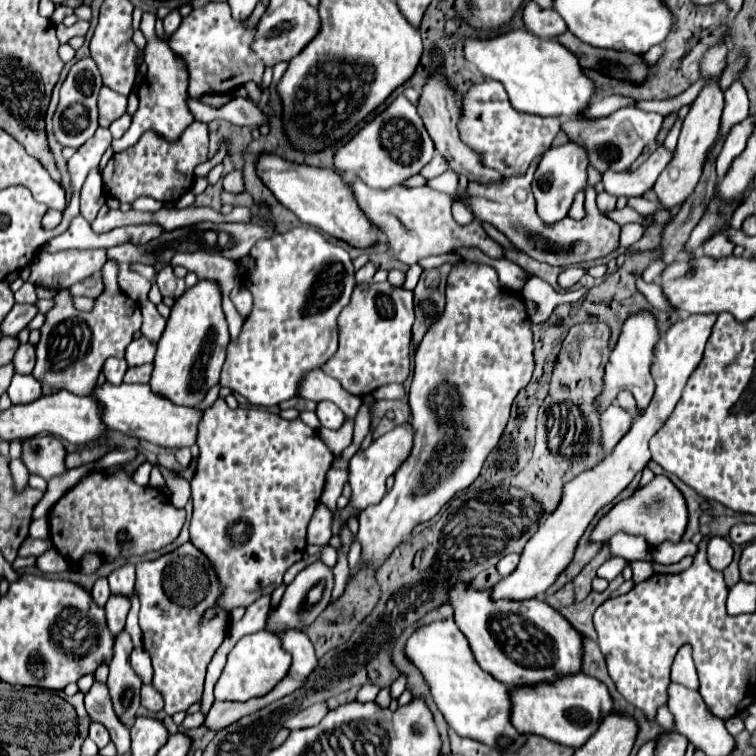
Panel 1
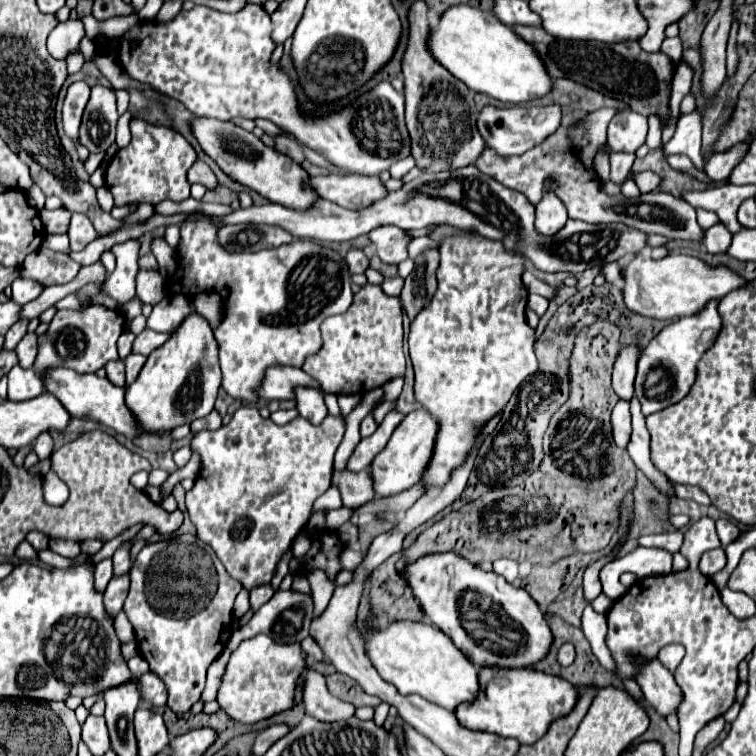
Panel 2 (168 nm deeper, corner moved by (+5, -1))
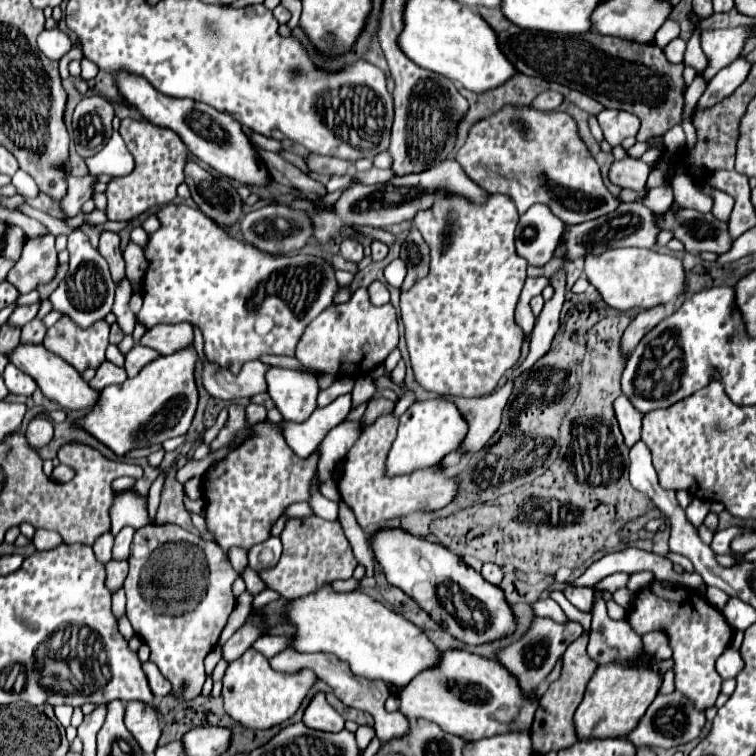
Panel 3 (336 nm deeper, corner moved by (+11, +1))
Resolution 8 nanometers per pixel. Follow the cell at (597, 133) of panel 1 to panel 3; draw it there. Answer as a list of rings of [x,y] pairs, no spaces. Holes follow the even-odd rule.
[[[601,110],[597,114],[597,120],[605,140],[611,146],[619,146],[627,136],[635,136],[639,130],[637,116],[623,110]]]

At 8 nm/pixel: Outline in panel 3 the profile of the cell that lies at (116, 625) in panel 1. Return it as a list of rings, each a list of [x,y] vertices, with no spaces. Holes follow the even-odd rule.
[[[111,558],[109,564],[105,564],[107,568],[107,586],[109,590],[117,590],[123,586],[123,580],[125,580],[125,574],[127,574],[127,560],[115,560]]]

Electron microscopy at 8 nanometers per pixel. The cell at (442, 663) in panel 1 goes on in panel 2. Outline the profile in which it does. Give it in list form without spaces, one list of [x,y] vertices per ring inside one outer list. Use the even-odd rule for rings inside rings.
[[[411,620],[391,622],[385,630],[371,630],[365,650],[383,680],[393,684],[401,694],[419,694],[451,712],[461,702],[473,702],[479,694],[479,670],[475,670],[475,664],[455,648],[447,634],[431,624]]]

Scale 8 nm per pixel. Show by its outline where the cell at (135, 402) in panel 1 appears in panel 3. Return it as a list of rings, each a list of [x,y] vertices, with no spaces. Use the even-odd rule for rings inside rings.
[[[19,344],[17,348],[11,350],[11,354],[7,356],[9,362],[13,362],[17,368],[21,368],[25,374],[29,374],[37,386],[41,388],[41,392],[57,402],[59,406],[67,408],[67,410],[79,410],[79,408],[93,408],[97,398],[99,398],[99,392],[95,392],[83,378],[81,374],[71,366],[67,364],[61,356],[45,350],[43,344]]]

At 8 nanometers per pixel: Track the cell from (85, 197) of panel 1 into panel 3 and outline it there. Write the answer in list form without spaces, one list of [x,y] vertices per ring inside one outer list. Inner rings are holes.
[[[75,230],[69,236],[67,250],[69,250],[69,272],[65,280],[57,286],[57,290],[49,296],[49,300],[53,302],[55,310],[69,314],[69,318],[77,326],[89,328],[91,324],[95,324],[97,320],[103,320],[111,312],[113,302],[115,302],[115,284],[111,280],[105,258],[101,258],[99,250],[91,246],[89,238],[81,230]]]

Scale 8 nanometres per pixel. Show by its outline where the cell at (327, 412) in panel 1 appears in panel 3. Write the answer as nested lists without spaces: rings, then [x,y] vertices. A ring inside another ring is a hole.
[[[273,366],[265,372],[265,382],[267,394],[285,420],[303,422],[315,410],[315,400],[319,394],[315,376]]]

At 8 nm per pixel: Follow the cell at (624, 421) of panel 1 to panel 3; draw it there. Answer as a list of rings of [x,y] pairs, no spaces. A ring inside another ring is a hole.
[[[623,394],[615,400],[615,414],[617,414],[617,420],[619,420],[621,432],[625,436],[625,444],[631,448],[641,438],[643,414]]]

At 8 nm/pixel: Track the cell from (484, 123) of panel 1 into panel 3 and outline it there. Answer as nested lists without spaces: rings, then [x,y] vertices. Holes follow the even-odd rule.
[[[545,90],[545,92],[541,92],[541,94],[533,100],[533,108],[543,110],[543,112],[549,112],[549,110],[557,110],[561,102],[563,102],[563,96],[561,96],[559,92]]]

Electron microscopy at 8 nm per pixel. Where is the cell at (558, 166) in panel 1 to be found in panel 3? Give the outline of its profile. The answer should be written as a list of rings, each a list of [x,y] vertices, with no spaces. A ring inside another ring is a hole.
[[[531,206],[531,210],[519,218],[515,250],[527,264],[541,268],[553,258],[563,230],[565,224],[547,206]]]

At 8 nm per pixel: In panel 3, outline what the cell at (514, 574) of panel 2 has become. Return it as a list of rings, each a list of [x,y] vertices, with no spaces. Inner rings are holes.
[[[483,564],[481,576],[483,576],[487,582],[491,582],[491,584],[497,586],[497,584],[503,580],[503,570],[501,570],[497,564]]]

